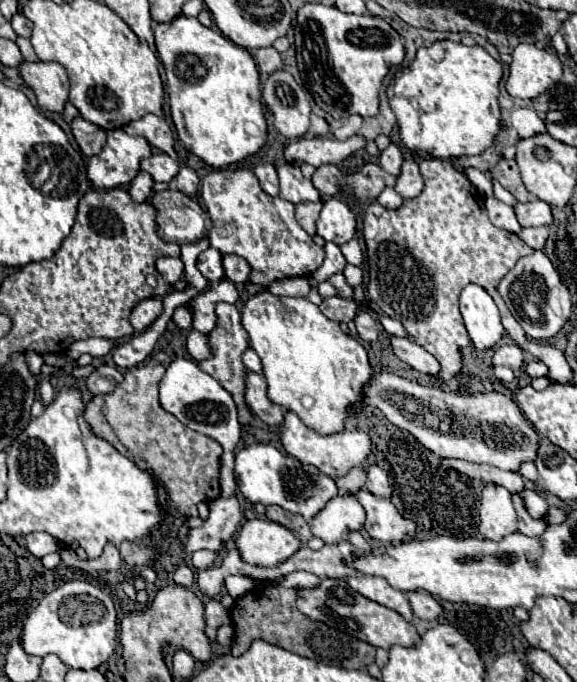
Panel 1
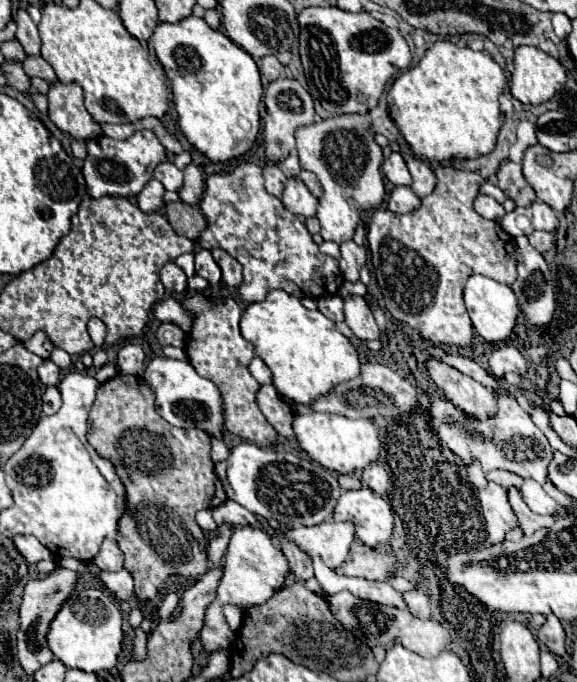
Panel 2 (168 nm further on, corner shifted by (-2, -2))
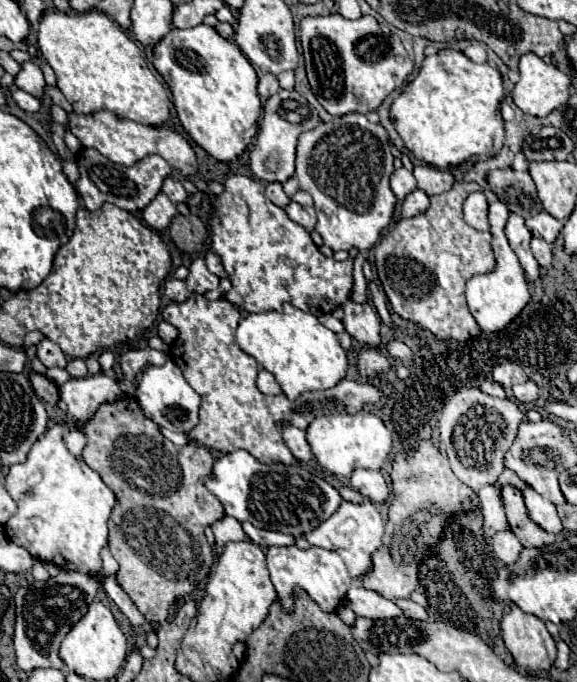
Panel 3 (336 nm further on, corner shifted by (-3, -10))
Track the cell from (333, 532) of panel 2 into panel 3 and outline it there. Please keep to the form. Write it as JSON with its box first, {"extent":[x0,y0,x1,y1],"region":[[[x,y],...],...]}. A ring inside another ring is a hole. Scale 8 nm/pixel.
{"extent":[266,546,354,612],"region":[[[298,546],[268,548],[266,562],[270,568],[272,584],[274,584],[276,594],[278,594],[278,604],[286,612],[290,612],[294,608],[296,590],[310,596],[324,612],[334,612],[342,604],[346,590],[354,584],[354,580],[350,580],[350,574],[346,570],[344,560],[336,552],[324,550],[324,548],[314,548],[314,546],[308,550],[300,550]]]}

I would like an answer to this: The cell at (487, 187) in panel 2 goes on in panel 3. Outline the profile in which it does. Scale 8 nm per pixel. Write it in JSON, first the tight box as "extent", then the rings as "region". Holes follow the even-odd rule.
{"extent":[466,192,530,332],"region":[[[486,192],[486,196],[488,196],[488,204],[490,204],[488,218],[490,218],[490,234],[492,234],[492,250],[494,250],[496,266],[492,272],[472,276],[466,282],[466,300],[468,300],[468,308],[470,308],[472,316],[476,318],[478,326],[484,332],[496,332],[496,330],[506,328],[522,312],[522,308],[530,300],[530,288],[524,278],[524,270],[504,236],[504,226],[506,226],[510,212],[492,192]]]}

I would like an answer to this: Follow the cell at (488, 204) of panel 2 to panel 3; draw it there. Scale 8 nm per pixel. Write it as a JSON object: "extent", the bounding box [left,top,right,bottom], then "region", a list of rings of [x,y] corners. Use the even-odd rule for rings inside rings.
{"extent":[464,192,488,232],"region":[[[472,192],[464,200],[464,220],[472,228],[480,232],[488,232],[488,202],[484,192]]]}

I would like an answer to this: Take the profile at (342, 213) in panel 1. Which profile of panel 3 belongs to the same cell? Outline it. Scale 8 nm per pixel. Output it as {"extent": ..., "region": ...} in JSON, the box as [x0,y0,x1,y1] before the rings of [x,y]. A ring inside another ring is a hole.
{"extent":[296,112,396,252],"region":[[[358,112],[338,116],[332,122],[322,122],[314,130],[302,132],[296,150],[296,178],[300,182],[300,190],[314,198],[314,210],[318,214],[318,224],[314,230],[320,232],[324,246],[332,250],[358,248],[364,252],[374,248],[382,232],[390,226],[396,210],[396,196],[388,184],[394,172],[394,156],[390,148],[392,144],[388,132]]]}

